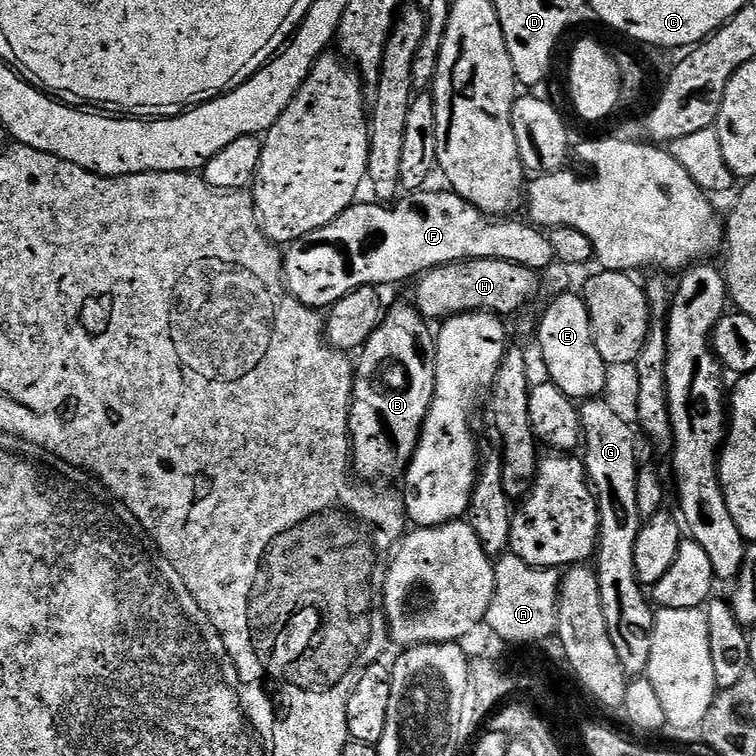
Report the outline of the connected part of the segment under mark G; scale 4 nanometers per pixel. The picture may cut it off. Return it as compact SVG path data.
M604 398L585 400L578 408L582 459L600 511L600 538L594 557L594 571L600 578L606 630L610 634L610 642L614 642L614 650L618 650L618 662L622 662L625 676L640 678L648 671L656 612L646 595L645 585L636 577L634 566L634 546L642 527L636 493L637 433L634 428L632 433L631 426L606 401Z

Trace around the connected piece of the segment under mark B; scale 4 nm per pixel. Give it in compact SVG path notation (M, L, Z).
M411 303L393 308L391 305L359 356L360 361L354 364L352 413L348 416L350 464L361 481L399 481L416 453L416 443L436 393L433 325Z

